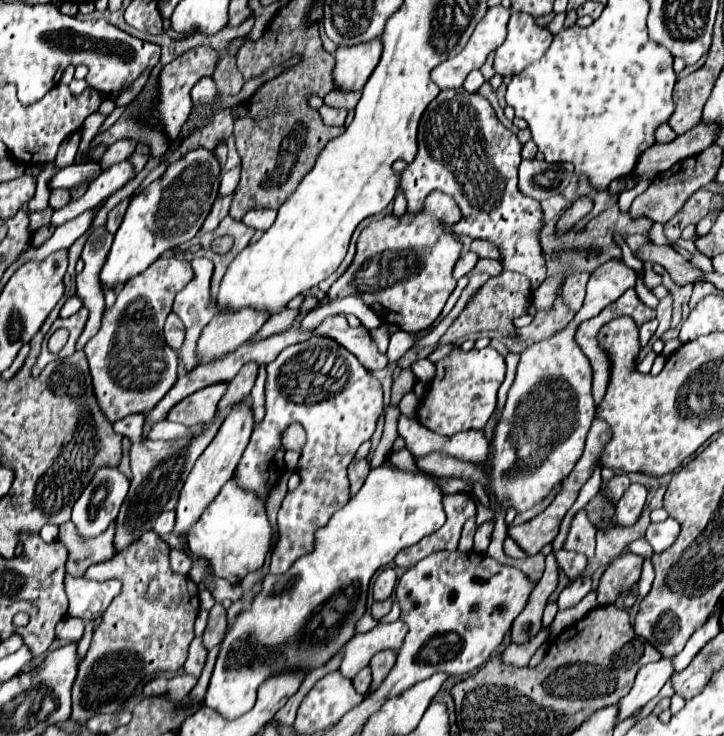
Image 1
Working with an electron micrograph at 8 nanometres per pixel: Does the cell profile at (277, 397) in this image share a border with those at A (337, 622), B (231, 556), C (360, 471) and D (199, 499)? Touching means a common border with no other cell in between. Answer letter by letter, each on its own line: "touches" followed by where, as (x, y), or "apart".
A: touches (313, 541)
B: touches (248, 489)
C: touches (348, 477)
D: touches (244, 450)

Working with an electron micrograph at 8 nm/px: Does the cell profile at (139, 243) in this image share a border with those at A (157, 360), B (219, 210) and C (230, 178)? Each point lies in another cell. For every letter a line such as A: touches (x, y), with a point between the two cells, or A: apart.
A: touches (143, 270)
B: touches (208, 213)
C: touches (220, 183)

